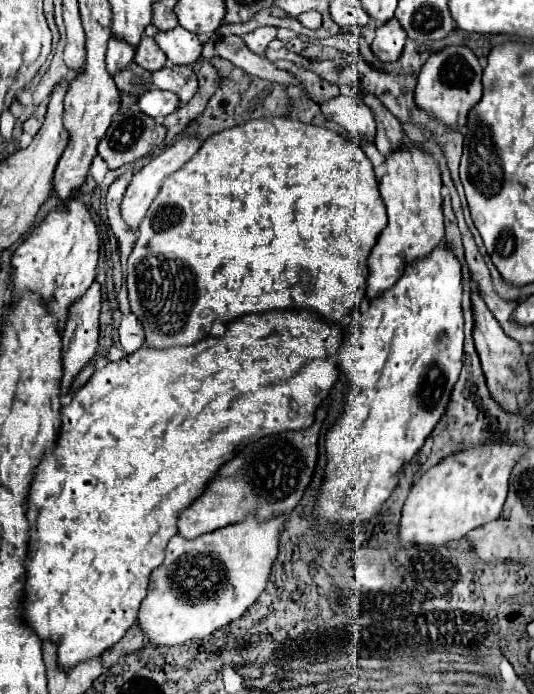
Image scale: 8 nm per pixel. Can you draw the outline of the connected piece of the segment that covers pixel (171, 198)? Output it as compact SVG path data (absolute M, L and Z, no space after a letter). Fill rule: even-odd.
M260 118L250 120L242 126L234 126L228 130L222 130L218 134L212 134L200 150L190 158L184 168L168 176L162 184L162 190L154 198L152 206L148 208L146 218L140 224L140 234L136 240L136 246L128 258L128 300L132 314L140 320L144 334L146 334L146 346L150 348L172 348L172 346L188 346L196 344L202 338L209 335L212 322L220 318L224 324L246 316L246 314L264 314L272 310L310 310L318 314L324 322L338 324L342 322L352 308L358 308L360 300L366 292L366 276L368 276L368 256L380 236L380 232L386 228L386 208L382 202L382 196L378 192L378 182L372 170L372 162L366 158L366 154L348 138L342 138L340 134L304 124L300 120L290 118ZM310 270L310 292L306 294L300 284L300 272Z

